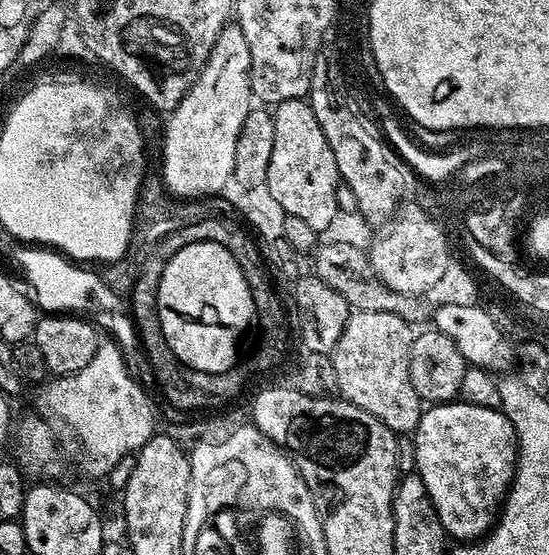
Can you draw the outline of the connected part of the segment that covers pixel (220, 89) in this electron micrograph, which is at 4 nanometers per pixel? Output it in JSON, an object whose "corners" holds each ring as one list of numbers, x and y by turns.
{"corners":[[229,23,215,39,199,77,168,117,160,174,173,196,202,199,219,194,231,182,238,133,254,105,249,67,246,37,239,24]]}

